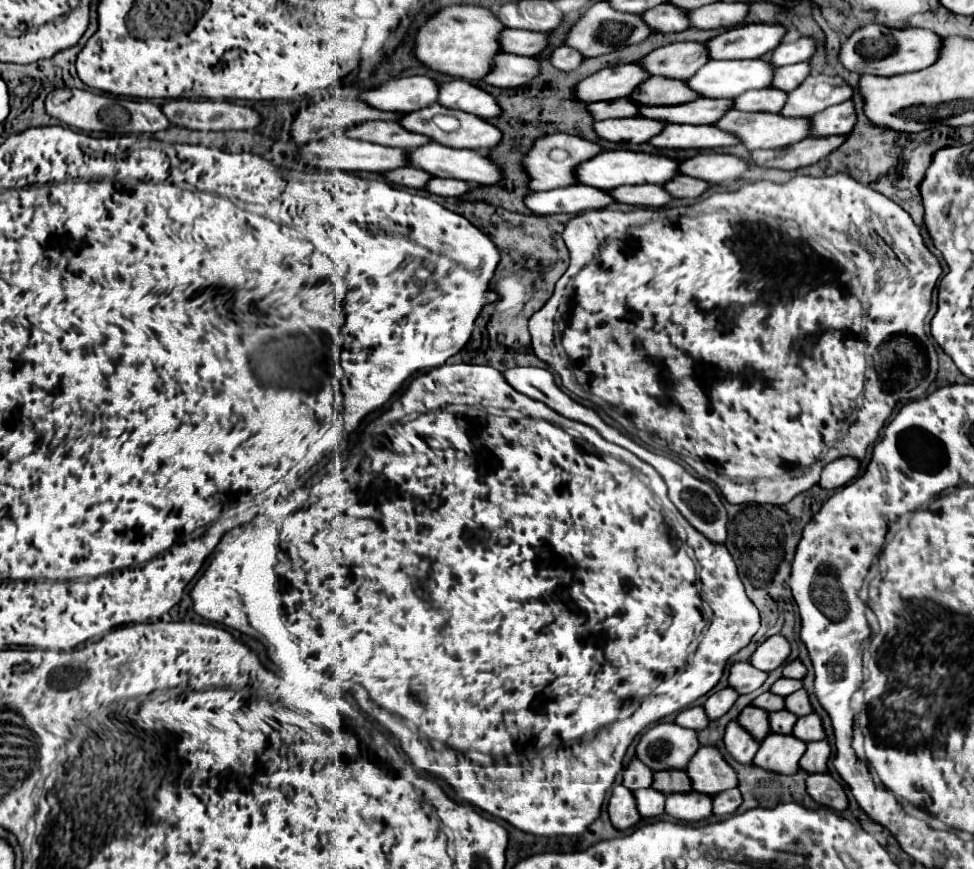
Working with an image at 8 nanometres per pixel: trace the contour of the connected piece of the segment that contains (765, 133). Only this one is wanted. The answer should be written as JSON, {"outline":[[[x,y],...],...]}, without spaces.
{"outline":[[[729,110],[715,126],[733,134],[747,150],[783,148],[807,138],[807,118],[785,118],[767,112],[743,114]]]}

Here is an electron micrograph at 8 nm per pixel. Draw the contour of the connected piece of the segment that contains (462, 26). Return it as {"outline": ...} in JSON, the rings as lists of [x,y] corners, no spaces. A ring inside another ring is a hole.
{"outline":[[[447,6],[437,14],[429,16],[427,22],[415,34],[415,58],[429,66],[431,70],[445,76],[471,76],[463,78],[469,82],[481,80],[487,74],[489,62],[499,54],[499,32],[503,30],[497,24],[491,10],[481,6]]]}

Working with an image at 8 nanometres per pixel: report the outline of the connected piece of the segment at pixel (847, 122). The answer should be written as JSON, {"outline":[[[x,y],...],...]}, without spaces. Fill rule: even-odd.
{"outline":[[[841,102],[831,108],[825,108],[823,112],[809,118],[809,136],[813,138],[825,138],[825,136],[845,136],[855,126],[855,110],[853,102]]]}

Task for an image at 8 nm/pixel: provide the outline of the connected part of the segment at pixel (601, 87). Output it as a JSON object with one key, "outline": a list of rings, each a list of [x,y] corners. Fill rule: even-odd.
{"outline":[[[623,64],[613,68],[603,68],[575,86],[575,96],[585,102],[601,102],[601,100],[617,100],[631,94],[643,80],[649,76],[637,64]]]}

